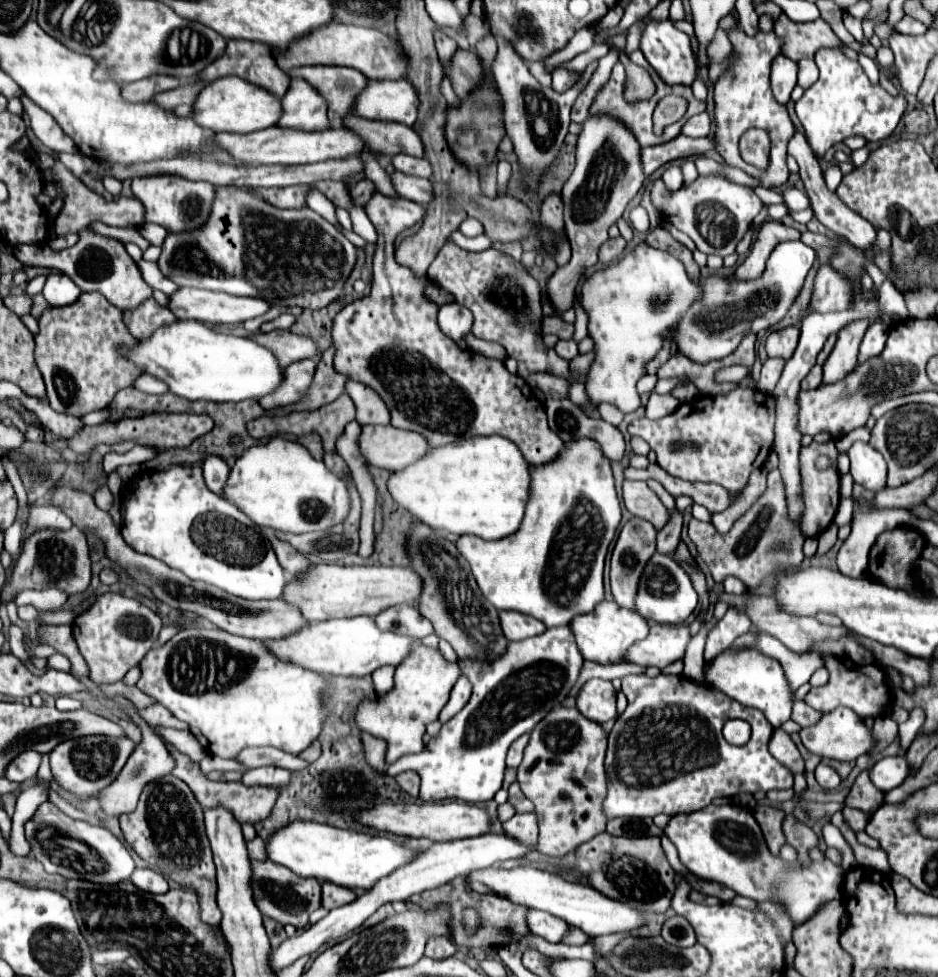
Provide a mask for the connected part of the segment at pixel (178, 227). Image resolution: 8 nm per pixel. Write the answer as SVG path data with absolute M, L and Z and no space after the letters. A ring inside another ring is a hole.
M153 175L153 177L135 177L131 183L133 195L145 205L145 221L157 223L171 231L191 231L205 223L209 217L209 207L215 195L215 187L203 181L189 183L177 175Z

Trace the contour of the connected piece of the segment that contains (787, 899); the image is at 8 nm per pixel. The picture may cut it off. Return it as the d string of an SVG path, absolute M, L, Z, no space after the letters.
M707 805L695 813L671 817L663 831L677 847L681 863L695 877L703 881L717 881L719 885L733 889L737 895L759 903L771 901L789 915L793 925L809 921L829 901L841 899L845 871L839 865L827 857L803 865L799 861L789 863L779 855L773 855L763 839L759 823L747 807Z

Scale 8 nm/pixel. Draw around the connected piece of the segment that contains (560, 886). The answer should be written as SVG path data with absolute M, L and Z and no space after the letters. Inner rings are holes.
M487 867L487 869L473 871L467 879L475 891L497 893L517 905L547 911L547 913L567 921L569 925L581 929L589 937L601 937L601 935L611 935L611 933L629 933L629 931L635 931L647 923L645 913L631 909L623 901L613 901L611 897L605 897L601 891L593 889L589 883L573 883L573 881L567 881L567 879L555 875L555 873L537 871L531 867L509 869L509 871L499 869L499 867Z

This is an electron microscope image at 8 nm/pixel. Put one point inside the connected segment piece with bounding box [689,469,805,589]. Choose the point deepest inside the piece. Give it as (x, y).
(744, 553)

